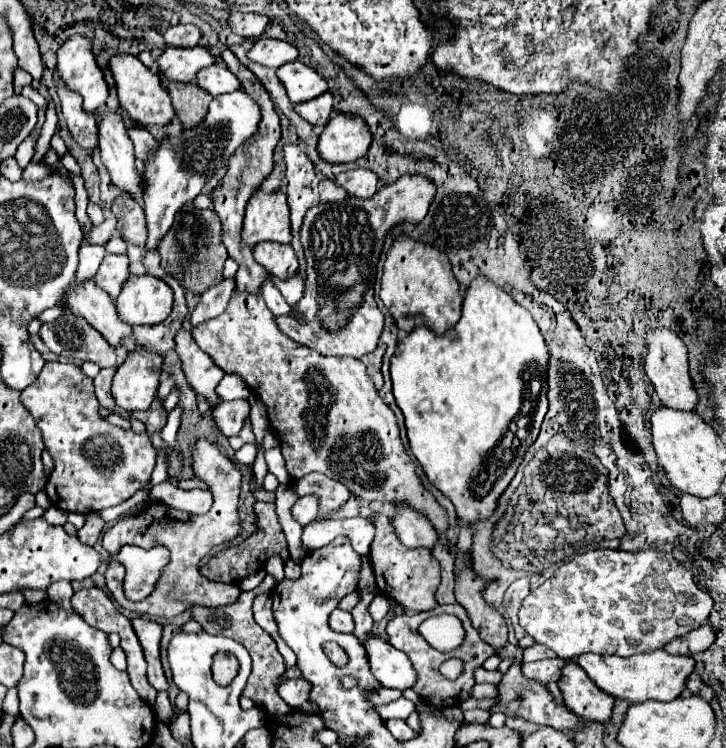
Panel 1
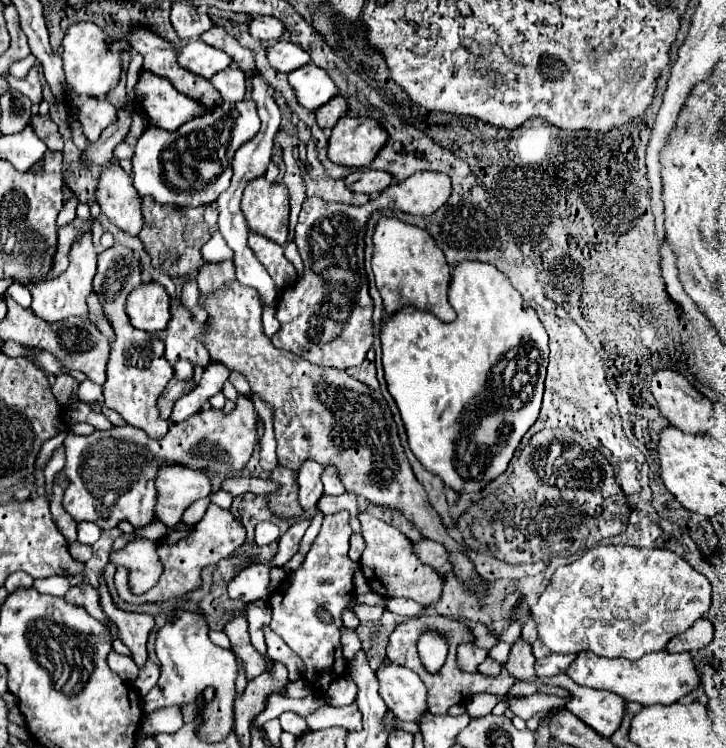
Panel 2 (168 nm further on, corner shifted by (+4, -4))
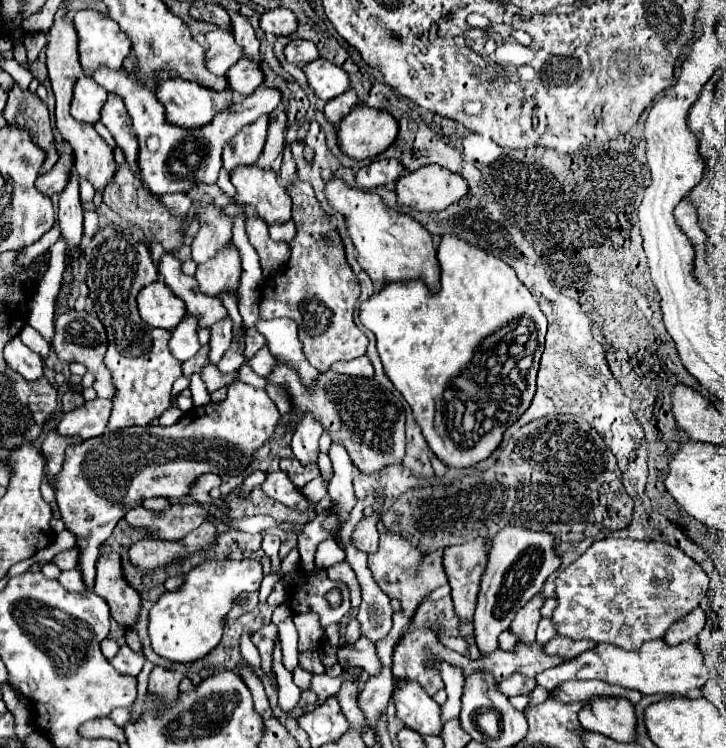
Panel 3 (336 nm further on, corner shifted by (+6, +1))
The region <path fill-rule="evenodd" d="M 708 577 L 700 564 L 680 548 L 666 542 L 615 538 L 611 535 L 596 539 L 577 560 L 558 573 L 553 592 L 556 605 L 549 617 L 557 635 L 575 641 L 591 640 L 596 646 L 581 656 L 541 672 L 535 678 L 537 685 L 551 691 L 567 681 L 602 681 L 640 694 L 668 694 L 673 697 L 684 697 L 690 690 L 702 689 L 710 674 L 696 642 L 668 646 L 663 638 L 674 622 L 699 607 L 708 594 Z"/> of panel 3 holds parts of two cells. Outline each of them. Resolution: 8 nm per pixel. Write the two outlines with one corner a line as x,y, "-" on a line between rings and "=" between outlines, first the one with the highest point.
602,536
555,579
555,608
550,615
557,635
571,640
591,640
636,651
648,641
663,639
669,628
684,618
708,594
709,576
685,552
666,542
=
664,639
645,642
639,650
623,650
612,644
596,644
590,651
581,656
563,661
536,676
537,685
551,691
567,681
602,681
640,694
668,694
673,697
684,697
686,692
698,689
710,679
704,666
703,655
696,642
682,642
677,646
668,646

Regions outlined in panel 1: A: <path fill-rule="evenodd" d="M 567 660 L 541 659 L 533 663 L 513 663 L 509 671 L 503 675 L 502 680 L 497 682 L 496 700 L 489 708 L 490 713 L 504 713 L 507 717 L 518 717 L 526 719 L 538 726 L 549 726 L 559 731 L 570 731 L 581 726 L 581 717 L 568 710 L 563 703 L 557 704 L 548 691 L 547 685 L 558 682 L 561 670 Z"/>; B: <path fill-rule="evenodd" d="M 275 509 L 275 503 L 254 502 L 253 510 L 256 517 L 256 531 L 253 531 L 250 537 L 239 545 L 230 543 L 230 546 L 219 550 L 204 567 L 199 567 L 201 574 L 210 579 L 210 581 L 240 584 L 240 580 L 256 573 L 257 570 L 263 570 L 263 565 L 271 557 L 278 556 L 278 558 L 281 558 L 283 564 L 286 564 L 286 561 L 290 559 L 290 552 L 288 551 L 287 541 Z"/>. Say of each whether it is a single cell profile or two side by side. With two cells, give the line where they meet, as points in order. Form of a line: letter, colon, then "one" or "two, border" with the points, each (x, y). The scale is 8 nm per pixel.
A: two, border (521, 664), (520, 671), (525, 676), (546, 686)
B: one

